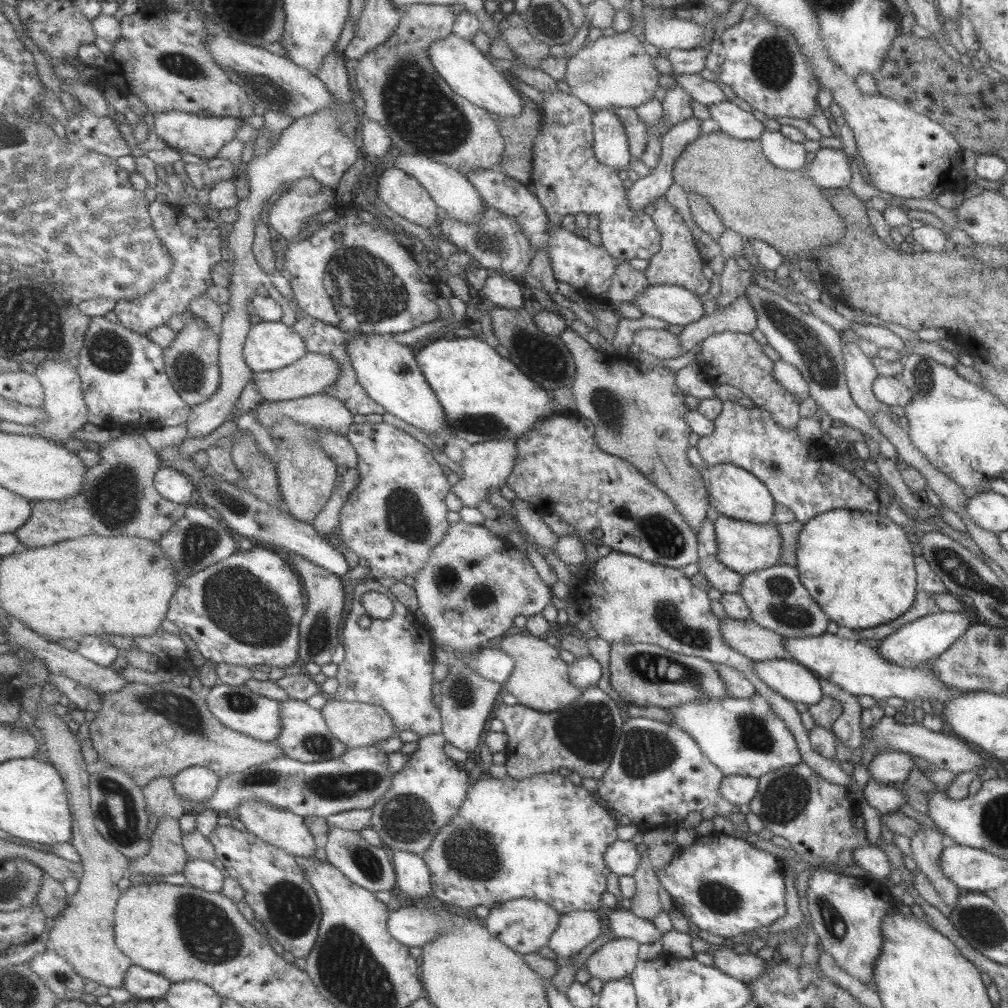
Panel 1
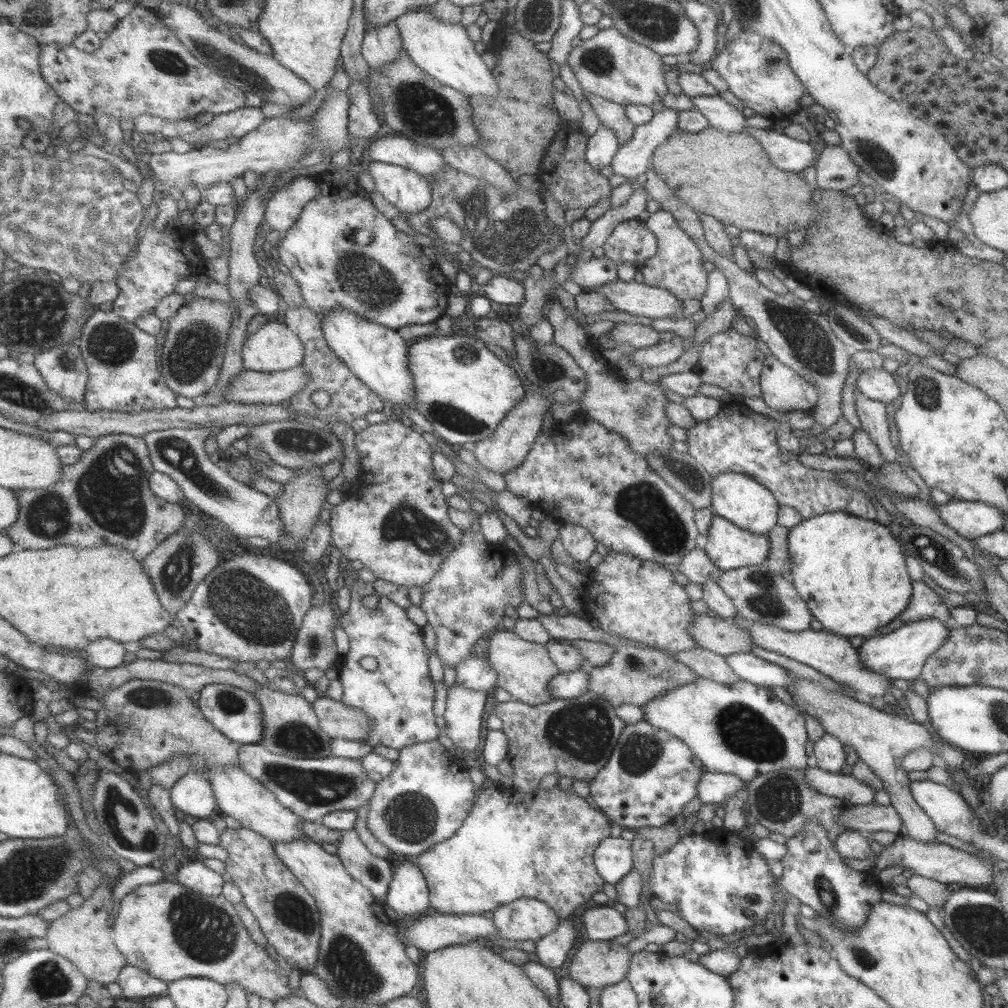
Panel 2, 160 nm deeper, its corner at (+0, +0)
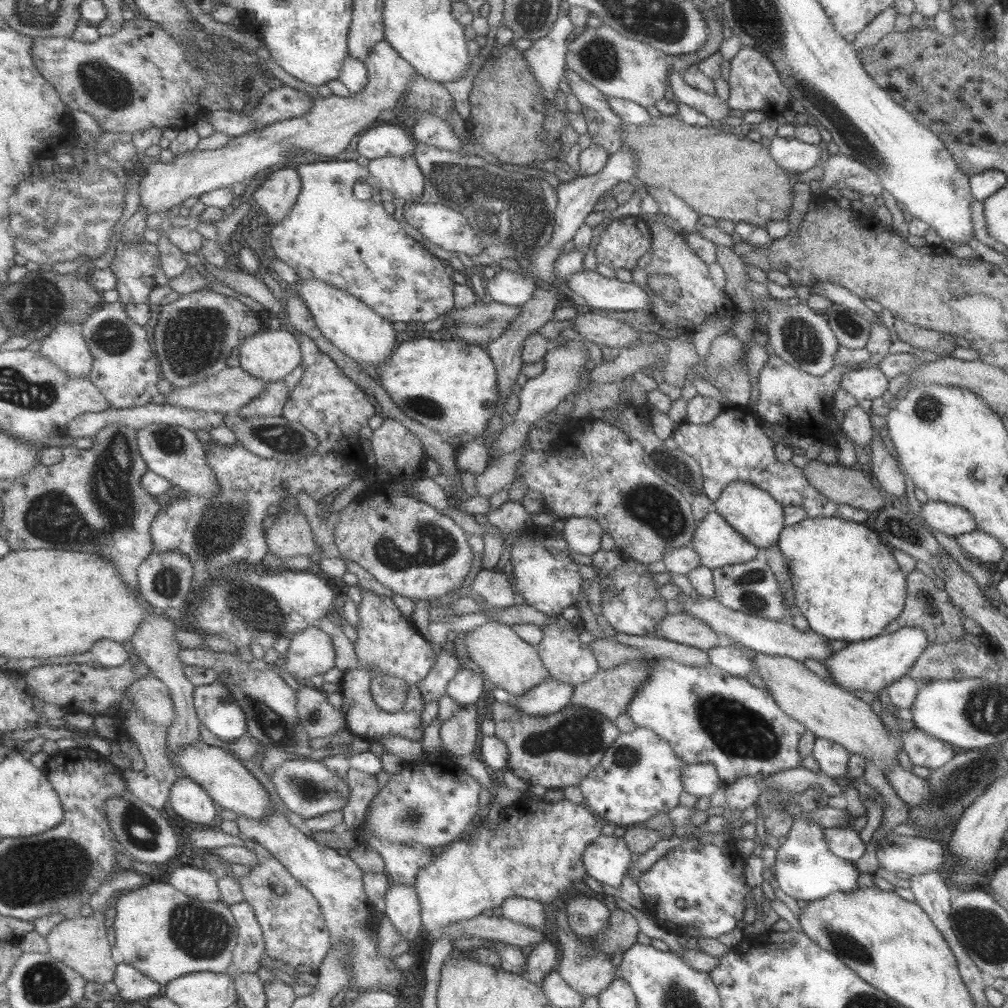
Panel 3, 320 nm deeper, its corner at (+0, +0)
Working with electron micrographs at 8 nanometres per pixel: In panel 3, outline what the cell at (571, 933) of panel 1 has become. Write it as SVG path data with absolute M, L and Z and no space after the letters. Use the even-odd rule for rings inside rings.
M545 937L539 945L534 947L531 954L528 956L528 962L524 968L524 973L521 974L529 982L542 984L544 978L557 966L558 961L557 945L548 937Z

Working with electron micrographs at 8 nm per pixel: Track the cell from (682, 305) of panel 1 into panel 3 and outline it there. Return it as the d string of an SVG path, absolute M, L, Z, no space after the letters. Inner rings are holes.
M581 269L572 274L565 291L580 295L587 303L587 310L635 311L650 310L650 296L635 283L624 283L615 277L603 277L597 271Z

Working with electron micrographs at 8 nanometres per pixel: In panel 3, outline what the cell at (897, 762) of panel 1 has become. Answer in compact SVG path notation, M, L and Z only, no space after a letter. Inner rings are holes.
M917 727L903 731L900 739L902 749L910 762L929 770L943 766L957 752L952 744L943 742Z

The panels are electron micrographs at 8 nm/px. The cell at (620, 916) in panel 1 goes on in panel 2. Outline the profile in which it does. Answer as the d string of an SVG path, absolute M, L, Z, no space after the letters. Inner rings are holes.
M607 904L586 909L581 914L581 930L587 940L610 940L626 932L627 921Z

